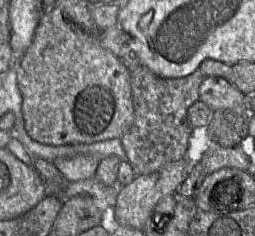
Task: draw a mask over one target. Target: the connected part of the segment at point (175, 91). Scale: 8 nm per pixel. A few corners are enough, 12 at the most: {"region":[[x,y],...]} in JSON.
{"region":[[128,71],[135,118],[120,140],[136,175],[185,157],[205,76]]}

